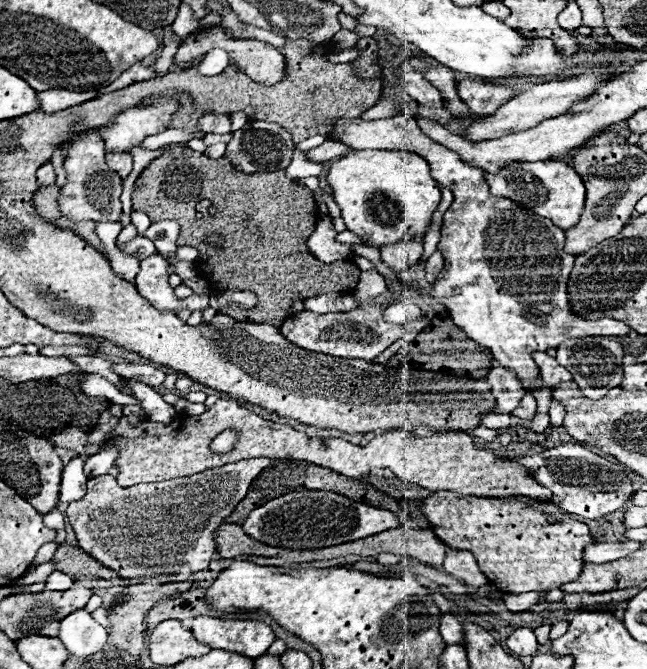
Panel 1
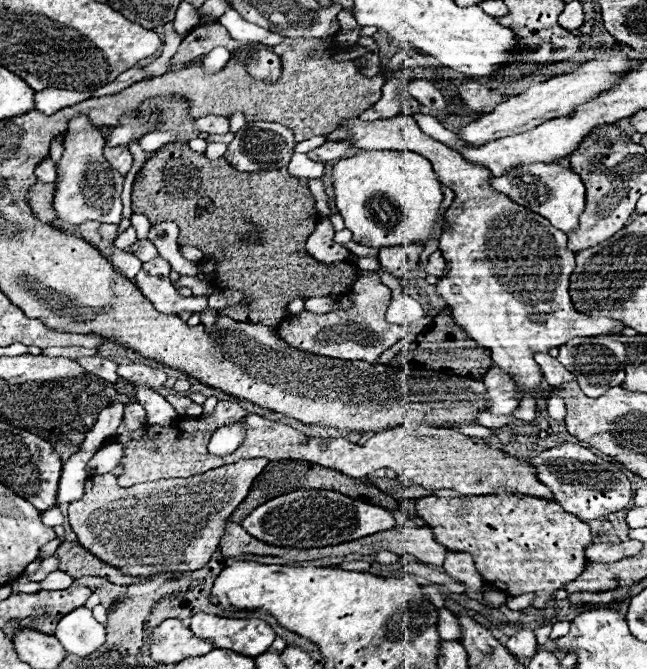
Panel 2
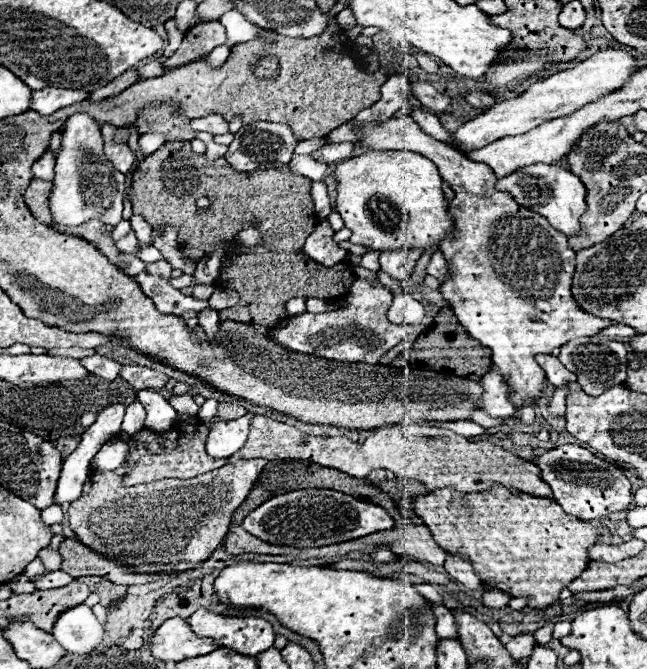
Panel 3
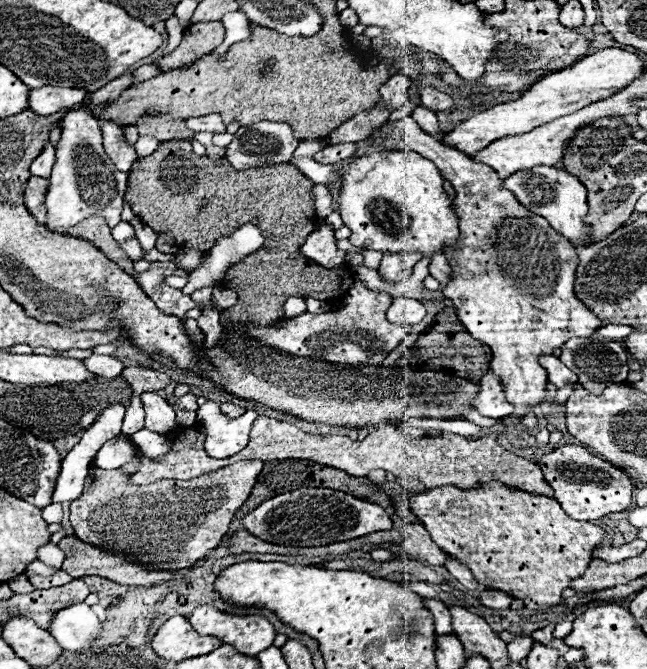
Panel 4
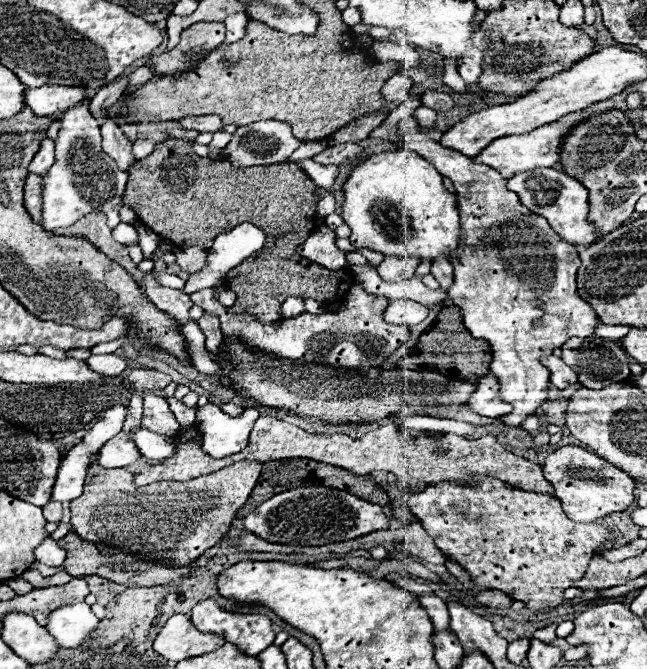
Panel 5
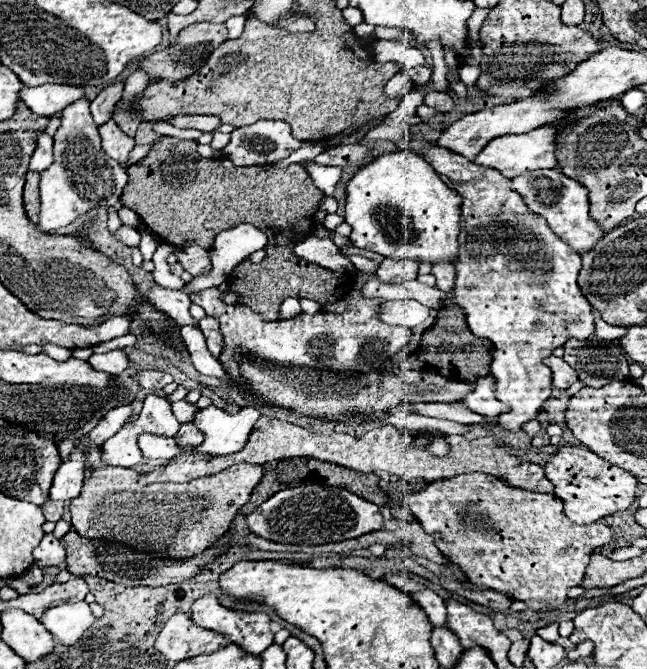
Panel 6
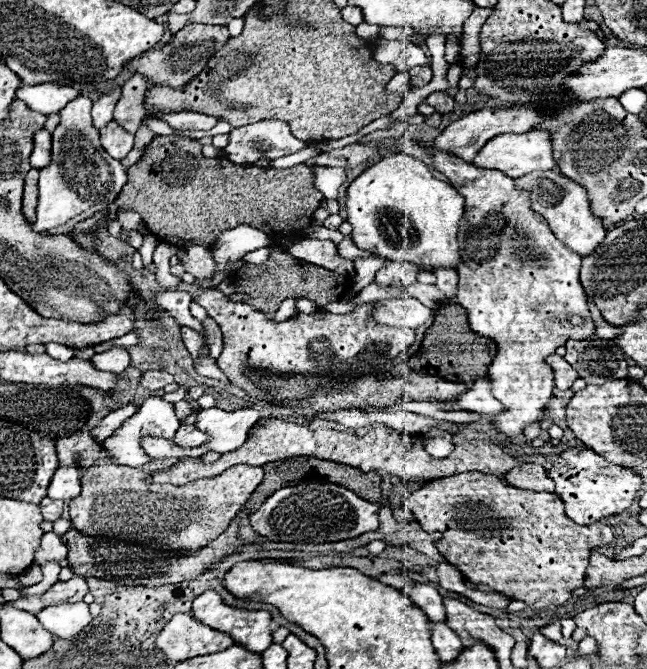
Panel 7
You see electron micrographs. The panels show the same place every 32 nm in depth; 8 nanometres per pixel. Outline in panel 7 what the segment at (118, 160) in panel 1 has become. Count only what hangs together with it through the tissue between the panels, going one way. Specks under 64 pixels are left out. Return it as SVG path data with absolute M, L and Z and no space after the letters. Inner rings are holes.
M110 122L100 130L102 148L116 160L122 160L134 146L134 134L126 132L118 122Z

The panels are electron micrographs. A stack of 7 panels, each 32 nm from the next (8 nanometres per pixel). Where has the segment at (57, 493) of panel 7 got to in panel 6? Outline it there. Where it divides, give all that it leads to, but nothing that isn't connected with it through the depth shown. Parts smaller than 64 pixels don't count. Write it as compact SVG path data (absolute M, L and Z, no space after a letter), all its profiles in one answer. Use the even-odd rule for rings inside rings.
M72 454L68 462L60 464L56 470L56 476L50 486L50 498L52 500L74 500L80 496L84 480L84 456Z

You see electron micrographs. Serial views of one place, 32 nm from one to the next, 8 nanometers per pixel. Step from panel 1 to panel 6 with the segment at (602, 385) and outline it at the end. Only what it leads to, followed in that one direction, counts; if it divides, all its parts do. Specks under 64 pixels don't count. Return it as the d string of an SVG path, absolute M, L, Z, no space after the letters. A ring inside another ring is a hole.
M576 340L564 344L564 360L578 372L586 386L600 388L612 380L628 378L628 358L608 340Z

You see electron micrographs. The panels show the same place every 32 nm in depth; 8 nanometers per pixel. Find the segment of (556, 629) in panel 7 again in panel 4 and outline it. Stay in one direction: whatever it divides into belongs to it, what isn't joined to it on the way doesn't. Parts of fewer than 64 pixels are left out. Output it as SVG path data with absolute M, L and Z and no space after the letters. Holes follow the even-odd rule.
M548 624L546 628L540 628L540 630L532 632L532 638L542 642L542 644L550 644L550 640L554 638L554 624Z

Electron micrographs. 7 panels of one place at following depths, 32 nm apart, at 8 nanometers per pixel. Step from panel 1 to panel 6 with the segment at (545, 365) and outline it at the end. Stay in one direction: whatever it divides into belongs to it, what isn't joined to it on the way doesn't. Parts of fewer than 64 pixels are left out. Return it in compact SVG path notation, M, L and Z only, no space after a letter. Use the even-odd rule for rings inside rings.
M548 356L548 358L544 360L544 364L550 366L552 378L554 378L554 386L560 388L560 390L570 388L570 384L574 384L574 382L578 380L576 370L572 370L572 368L570 368L562 358L558 358L558 356Z

